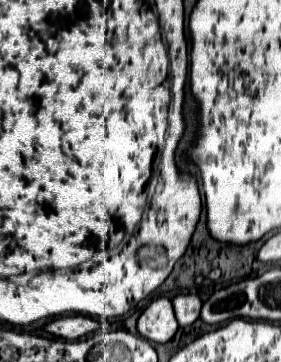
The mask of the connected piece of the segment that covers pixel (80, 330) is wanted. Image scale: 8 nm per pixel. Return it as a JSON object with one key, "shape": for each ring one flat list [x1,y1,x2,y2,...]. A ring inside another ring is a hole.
{"shape":[[64,316,64,318,56,318,52,322,48,322,44,326,44,332,48,332,50,336,56,338,64,338,64,340,78,340,84,334,90,334,94,330,100,330,100,322,96,322,94,318,88,316]]}

